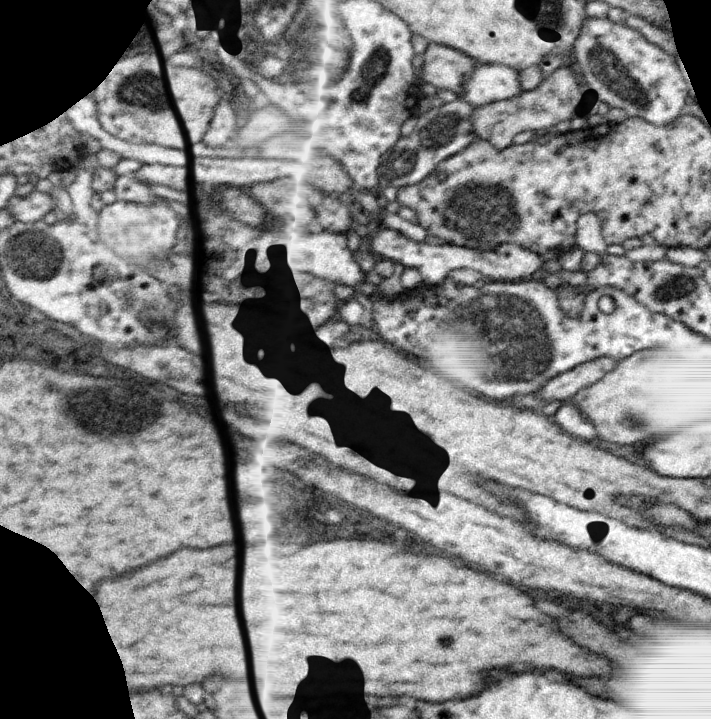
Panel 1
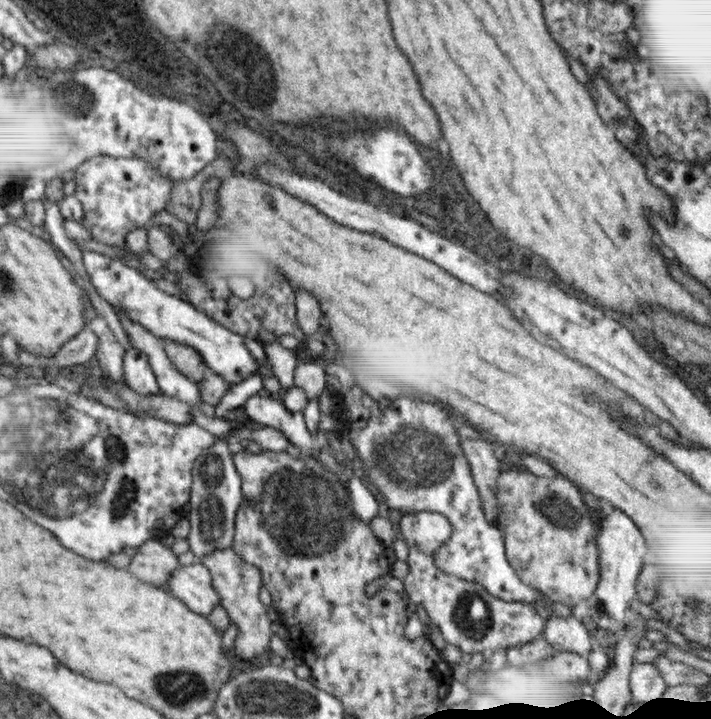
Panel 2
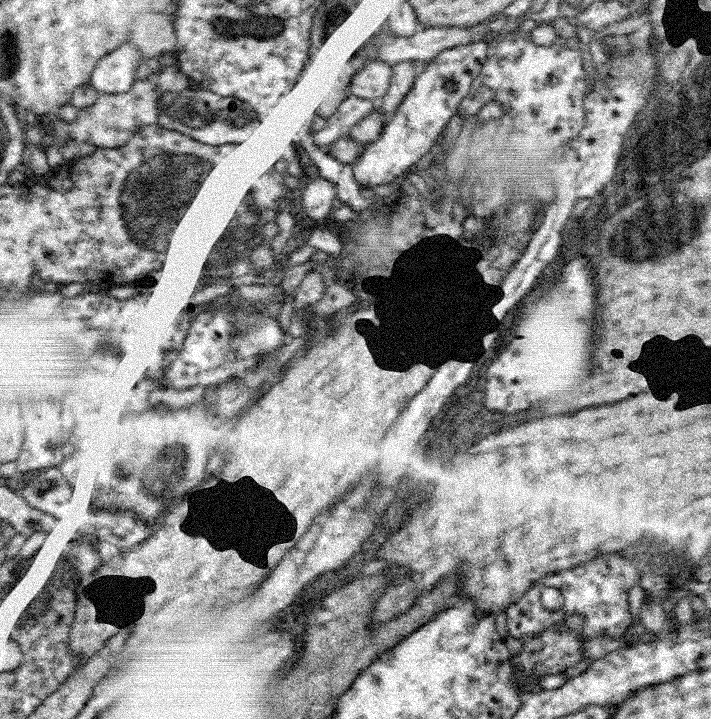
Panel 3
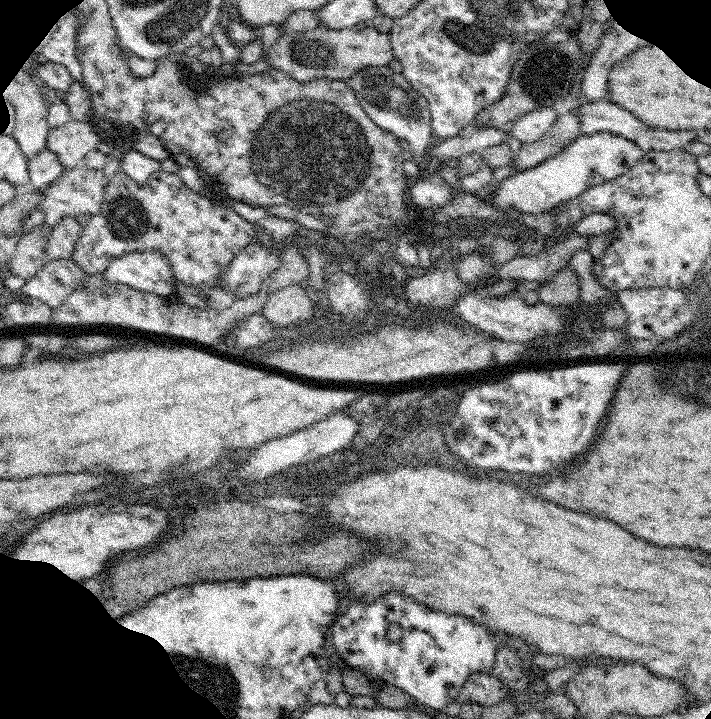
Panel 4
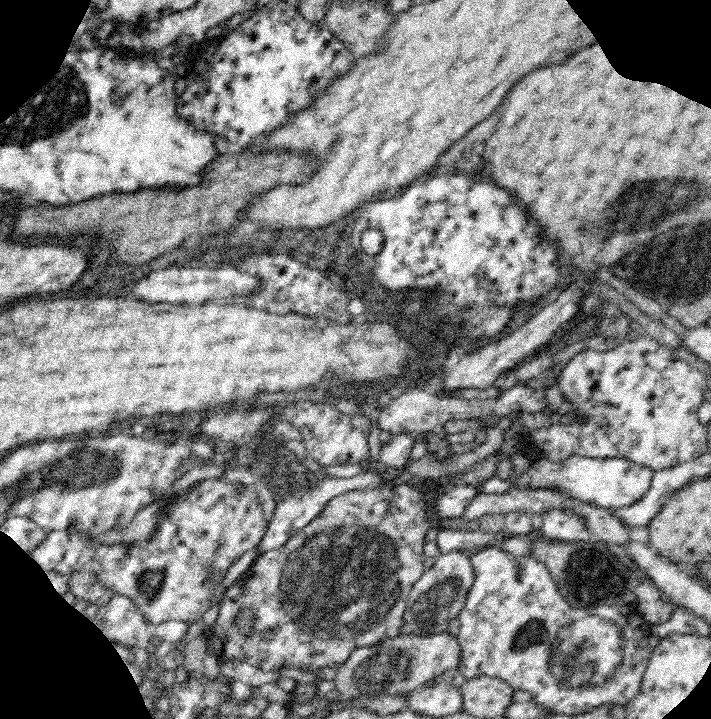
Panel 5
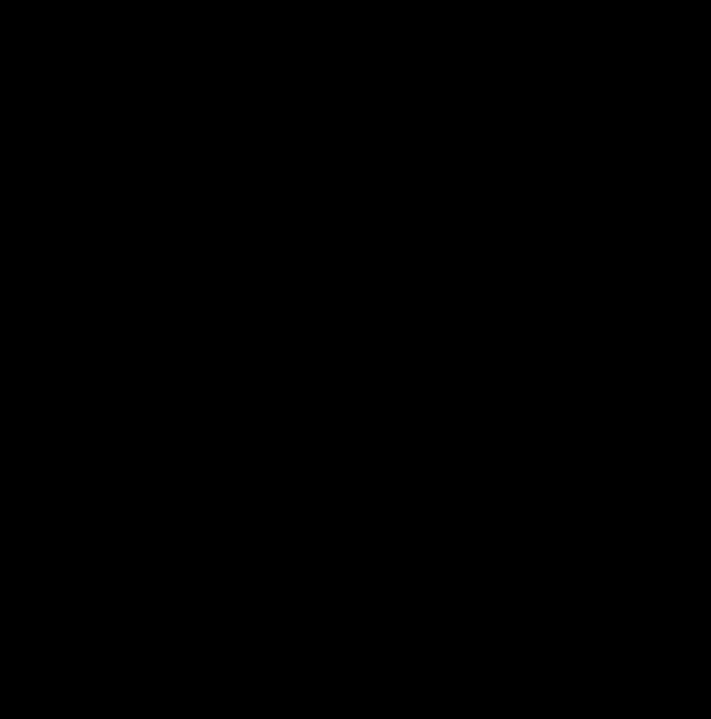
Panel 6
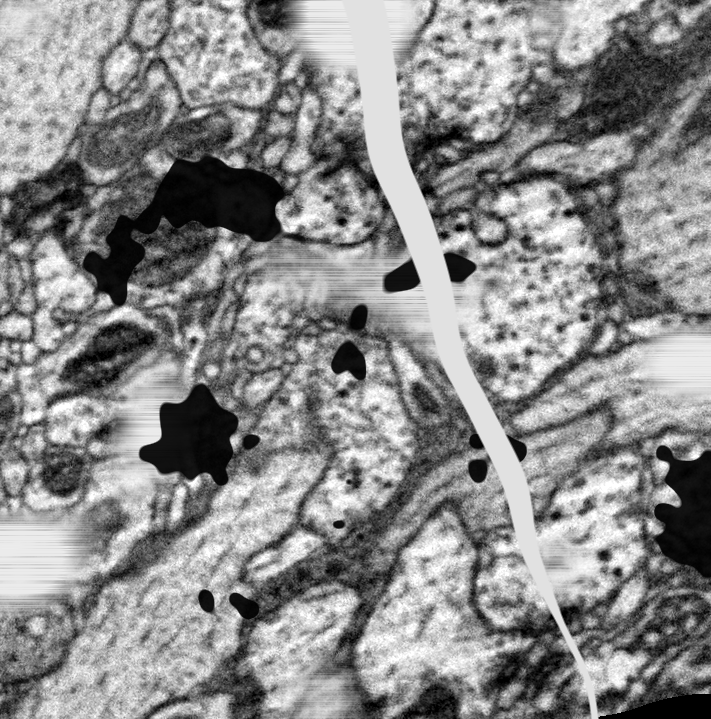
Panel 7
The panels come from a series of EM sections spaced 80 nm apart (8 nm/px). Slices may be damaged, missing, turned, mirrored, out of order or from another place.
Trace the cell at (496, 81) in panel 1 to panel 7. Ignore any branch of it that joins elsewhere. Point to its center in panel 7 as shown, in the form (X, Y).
(122, 65)

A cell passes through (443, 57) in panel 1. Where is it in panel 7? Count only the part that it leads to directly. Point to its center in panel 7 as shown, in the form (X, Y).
(152, 19)

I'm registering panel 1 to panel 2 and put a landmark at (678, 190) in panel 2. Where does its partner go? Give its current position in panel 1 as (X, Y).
(442, 707)

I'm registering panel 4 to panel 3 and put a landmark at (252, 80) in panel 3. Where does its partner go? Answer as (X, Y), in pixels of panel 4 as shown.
(439, 87)

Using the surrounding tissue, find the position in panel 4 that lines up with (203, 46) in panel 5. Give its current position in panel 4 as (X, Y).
(365, 687)

